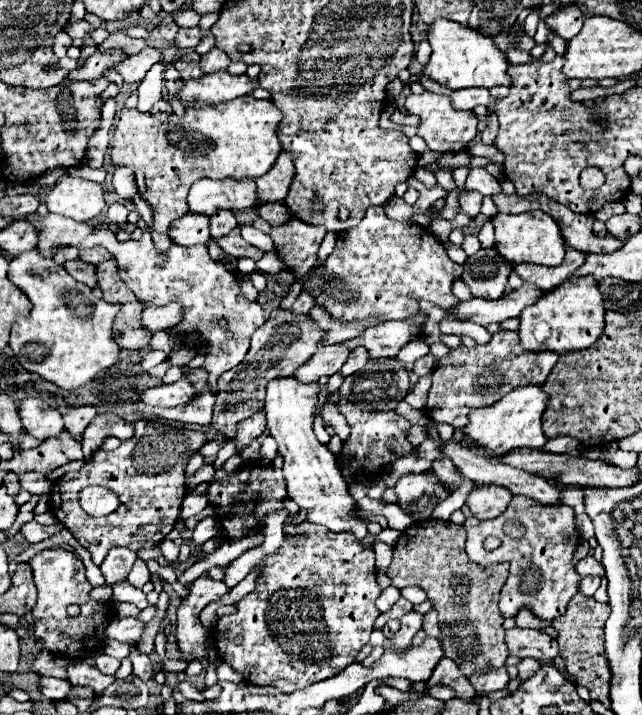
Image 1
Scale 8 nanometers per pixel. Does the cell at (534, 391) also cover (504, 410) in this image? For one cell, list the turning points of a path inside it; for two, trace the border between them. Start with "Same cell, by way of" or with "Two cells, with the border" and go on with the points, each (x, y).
Same cell, by way of (519, 400)

